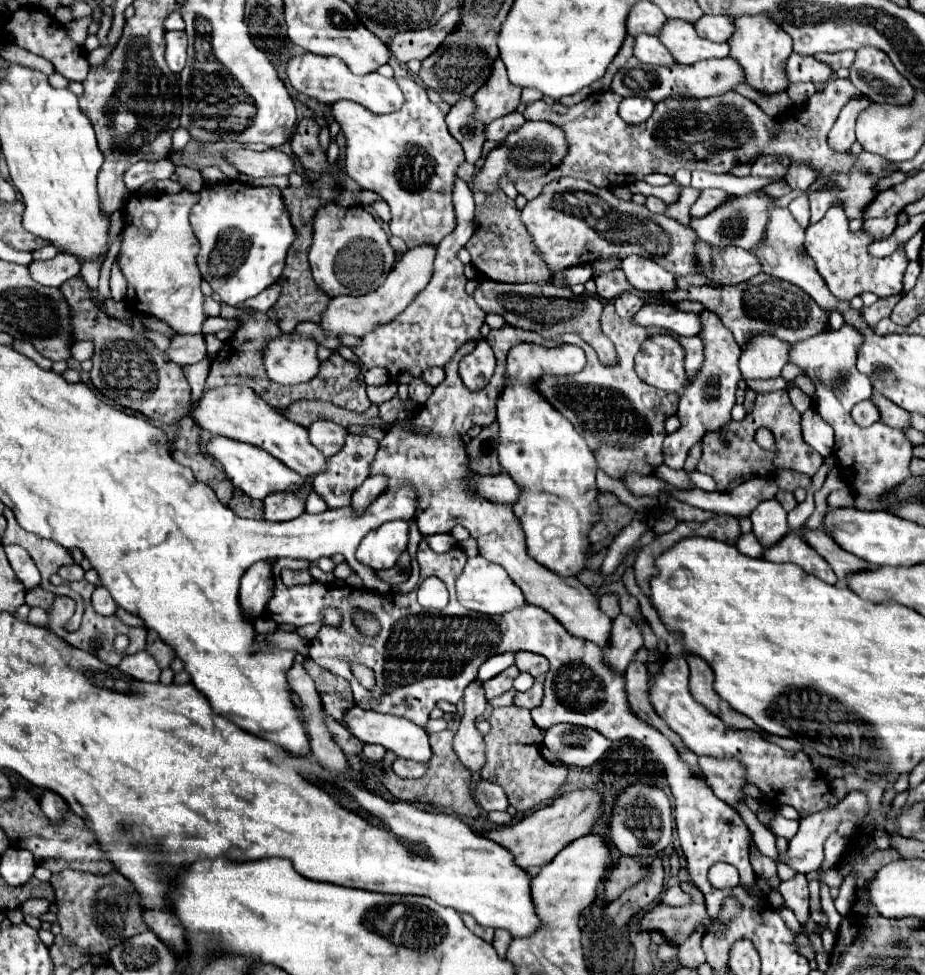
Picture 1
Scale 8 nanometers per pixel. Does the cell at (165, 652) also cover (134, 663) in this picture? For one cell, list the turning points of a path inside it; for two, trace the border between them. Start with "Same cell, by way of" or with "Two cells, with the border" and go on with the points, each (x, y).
Two cells, with the border (146, 651), (151, 656), (153, 656), (153, 658), (157, 661), (157, 664), (162, 669)

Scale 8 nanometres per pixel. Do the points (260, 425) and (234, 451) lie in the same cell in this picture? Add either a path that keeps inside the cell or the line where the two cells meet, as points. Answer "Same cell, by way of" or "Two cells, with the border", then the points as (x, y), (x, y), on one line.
Two cells, with the border (213, 437), (224, 436), (226, 439), (238, 440), (239, 442), (261, 448), (261, 450), (264, 450), (285, 464), (287, 468), (297, 472), (304, 481)

